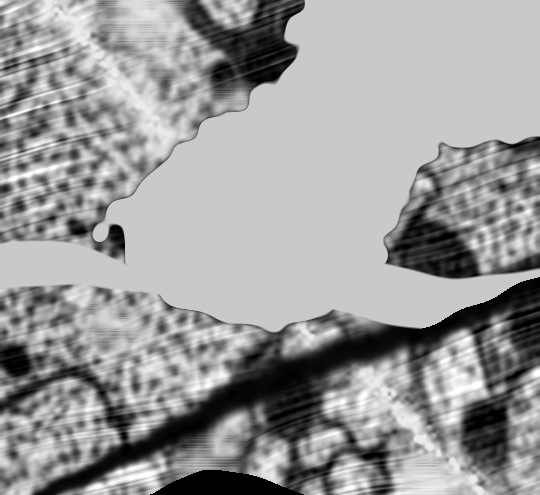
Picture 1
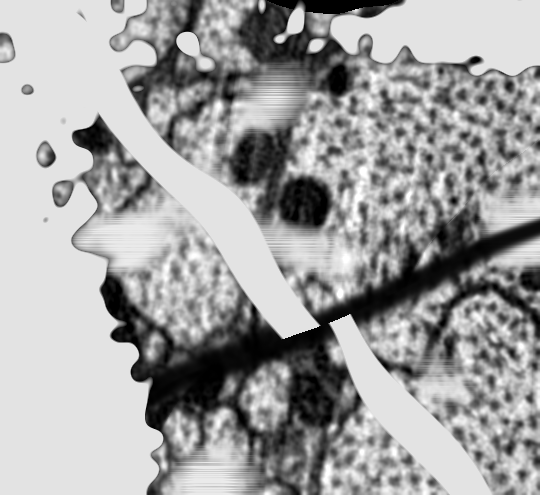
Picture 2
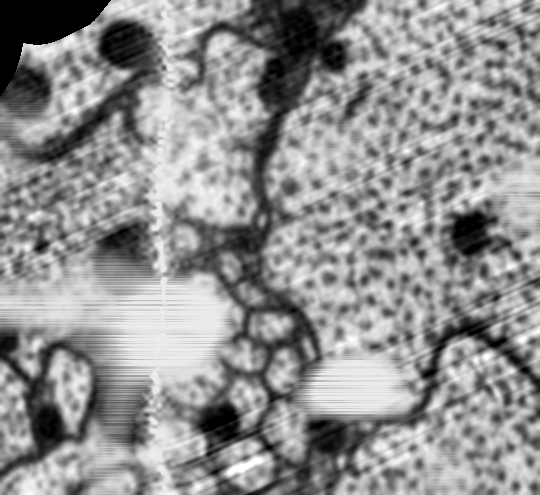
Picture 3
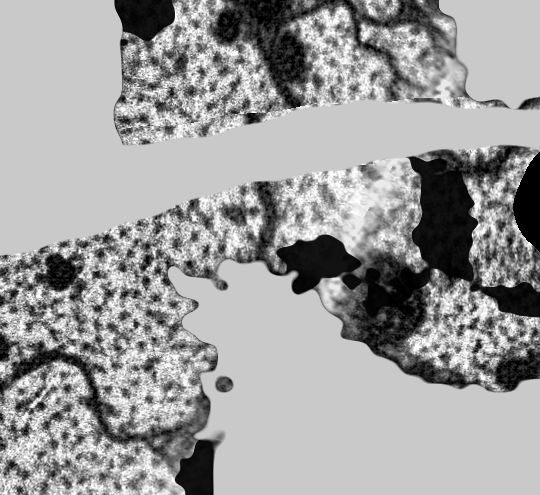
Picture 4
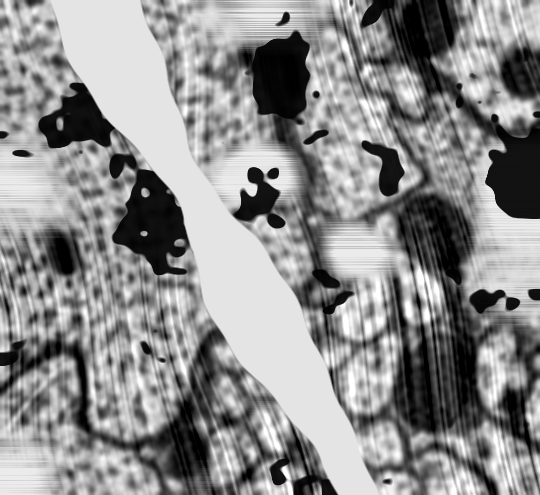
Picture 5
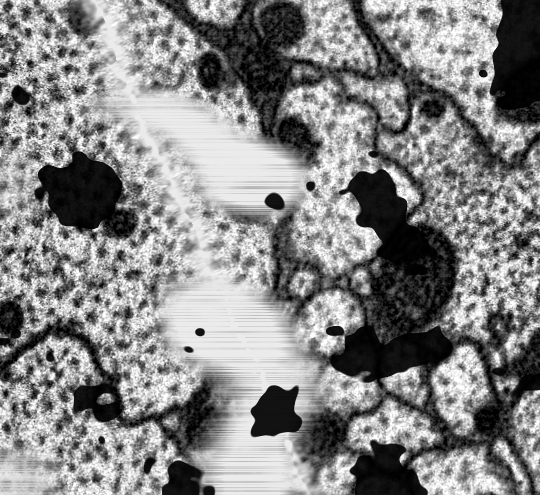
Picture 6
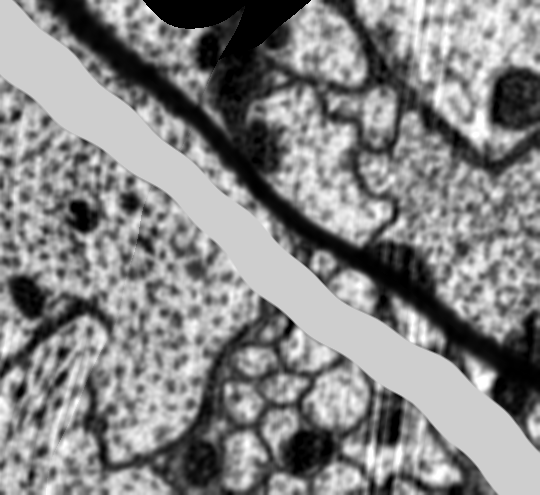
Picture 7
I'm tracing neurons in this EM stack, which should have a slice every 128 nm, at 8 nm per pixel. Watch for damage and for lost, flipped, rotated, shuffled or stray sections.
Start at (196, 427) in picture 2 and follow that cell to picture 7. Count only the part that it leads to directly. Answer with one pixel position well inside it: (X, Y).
(331, 486)

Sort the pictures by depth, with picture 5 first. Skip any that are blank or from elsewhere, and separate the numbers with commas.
5, 3, 4, 7, 1, 6, 2

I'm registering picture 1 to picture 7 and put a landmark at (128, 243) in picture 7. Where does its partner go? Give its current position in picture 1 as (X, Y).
(123, 301)

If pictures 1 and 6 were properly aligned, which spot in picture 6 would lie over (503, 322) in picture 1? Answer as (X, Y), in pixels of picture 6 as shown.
(518, 342)

